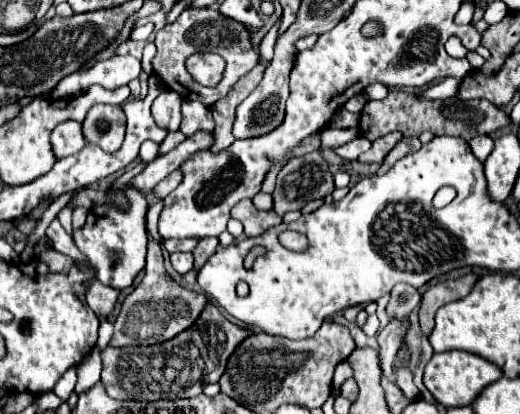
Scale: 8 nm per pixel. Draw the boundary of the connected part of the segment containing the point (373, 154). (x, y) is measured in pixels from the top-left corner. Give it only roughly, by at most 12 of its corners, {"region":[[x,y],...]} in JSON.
{"region":[[388,133],[358,157],[360,163],[382,163],[402,133]]}

